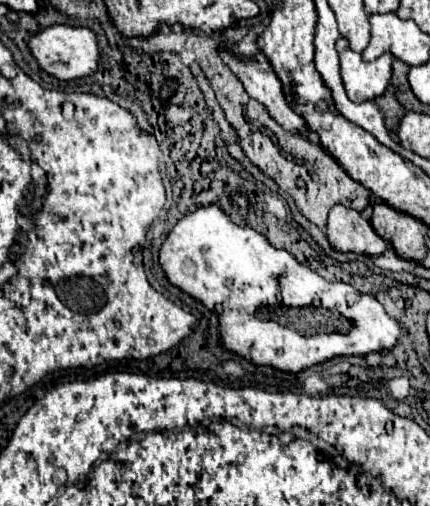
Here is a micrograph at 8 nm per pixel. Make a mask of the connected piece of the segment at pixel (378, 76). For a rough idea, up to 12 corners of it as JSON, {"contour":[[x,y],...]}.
{"contour":[[338,38],[340,76],[352,102],[384,94],[392,54],[364,62]]}

